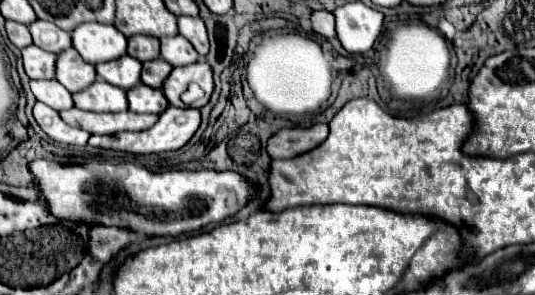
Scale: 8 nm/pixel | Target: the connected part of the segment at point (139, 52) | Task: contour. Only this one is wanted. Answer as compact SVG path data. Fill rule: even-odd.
M136 35L128 39L128 55L138 61L152 61L160 57L160 43L156 37L148 35Z

